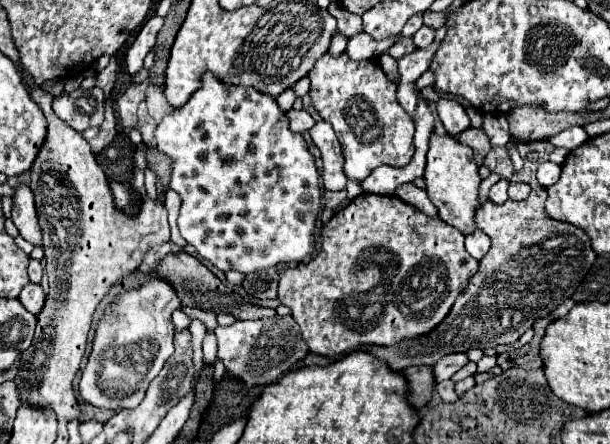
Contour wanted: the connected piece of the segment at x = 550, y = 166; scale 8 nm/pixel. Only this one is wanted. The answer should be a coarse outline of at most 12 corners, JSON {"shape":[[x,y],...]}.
{"shape":[[544,162],[538,168],[538,184],[548,188],[560,178],[560,166]]}

